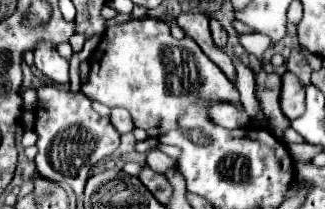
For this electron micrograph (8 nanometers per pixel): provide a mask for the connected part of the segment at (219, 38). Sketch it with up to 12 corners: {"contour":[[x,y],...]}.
{"contour":[[211,18],[211,34],[215,46],[225,48],[227,32],[215,18]]}

